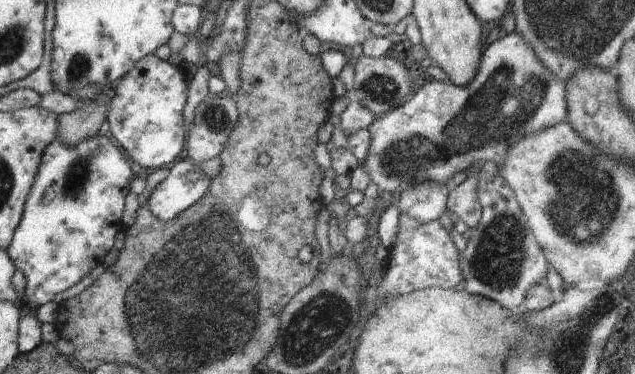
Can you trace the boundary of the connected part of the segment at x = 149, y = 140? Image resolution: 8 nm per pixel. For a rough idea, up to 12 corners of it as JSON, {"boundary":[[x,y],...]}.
{"boundary":[[146,55],[115,83],[105,132],[144,168],[184,157],[189,82]]}

